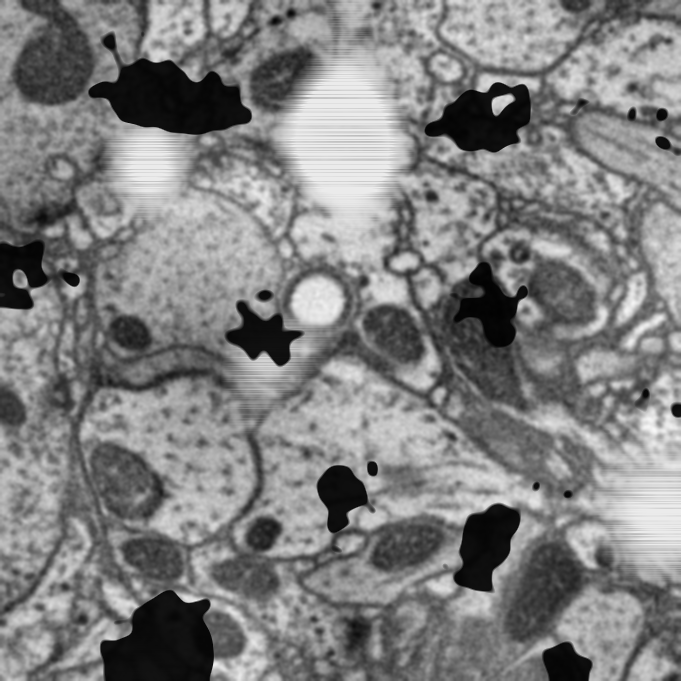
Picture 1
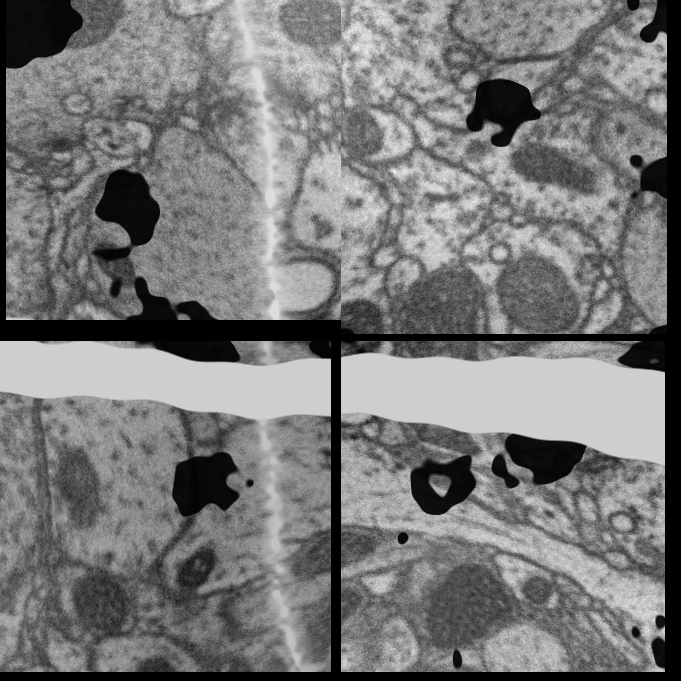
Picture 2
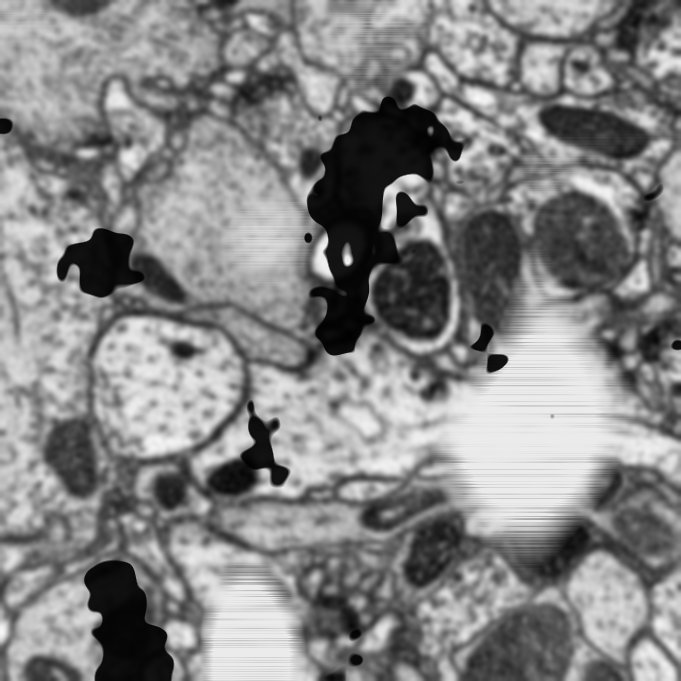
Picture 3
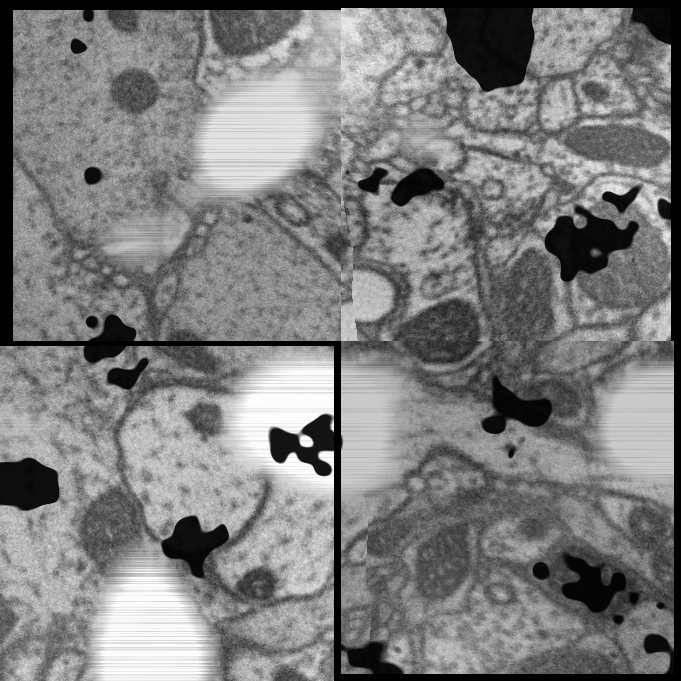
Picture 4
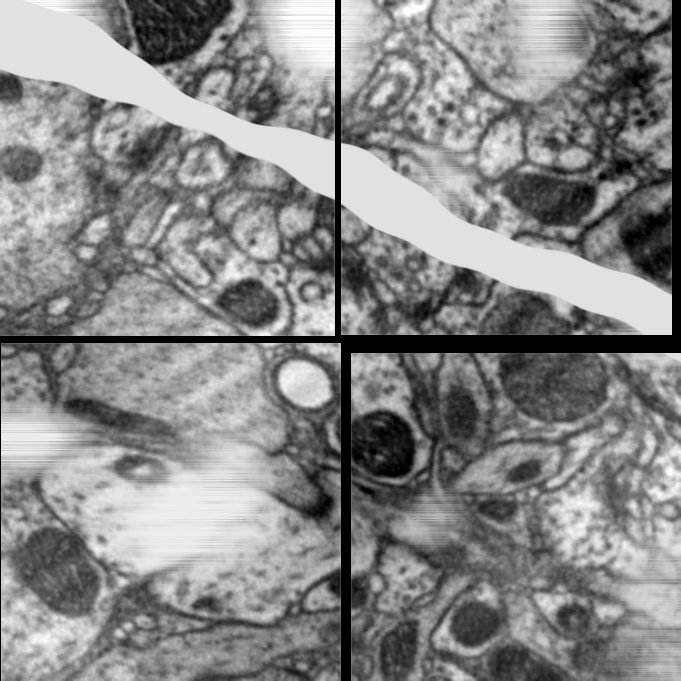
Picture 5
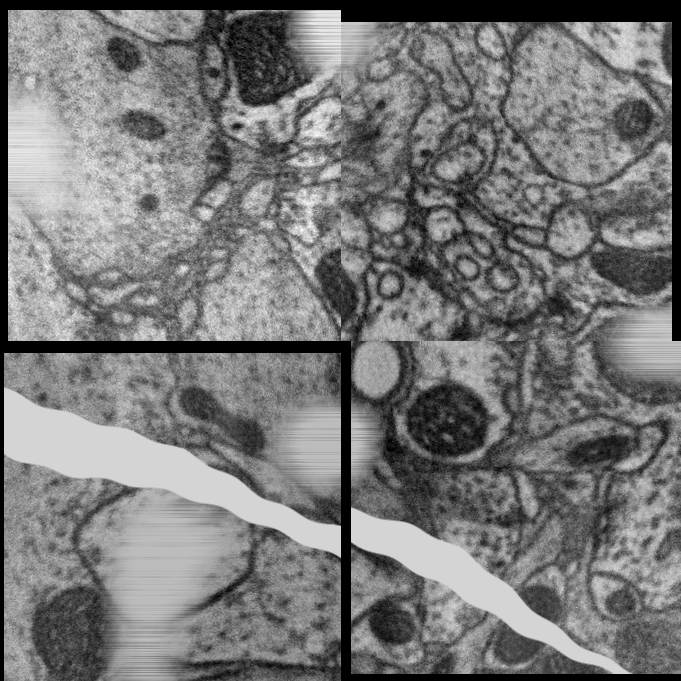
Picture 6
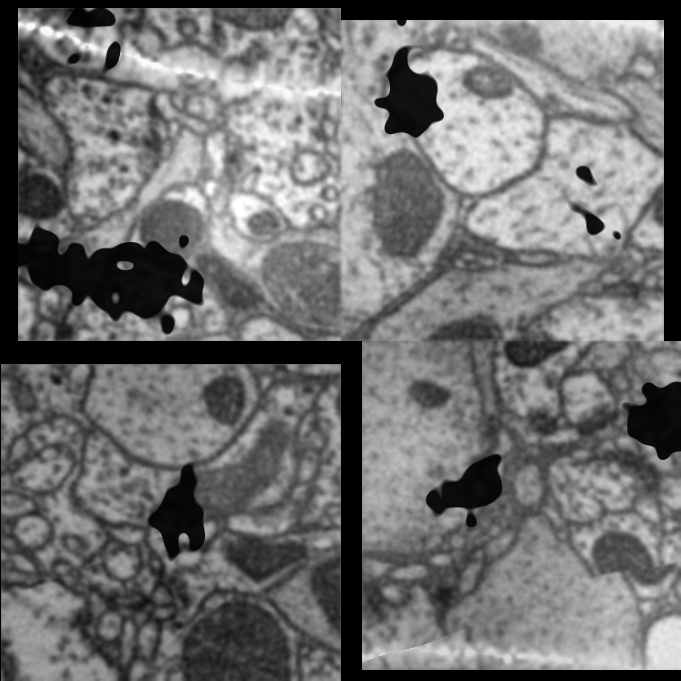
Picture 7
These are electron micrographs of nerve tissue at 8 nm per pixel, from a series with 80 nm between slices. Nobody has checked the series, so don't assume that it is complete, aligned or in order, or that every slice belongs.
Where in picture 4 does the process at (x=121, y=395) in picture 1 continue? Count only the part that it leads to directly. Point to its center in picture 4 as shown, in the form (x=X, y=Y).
(x=200, y=463)

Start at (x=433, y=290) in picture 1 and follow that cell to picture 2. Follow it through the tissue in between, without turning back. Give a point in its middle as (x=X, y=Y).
(x=405, y=274)

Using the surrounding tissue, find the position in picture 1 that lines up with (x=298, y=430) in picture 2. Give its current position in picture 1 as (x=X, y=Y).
(x=361, y=408)

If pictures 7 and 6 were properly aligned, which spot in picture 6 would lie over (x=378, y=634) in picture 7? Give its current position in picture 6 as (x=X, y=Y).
(x=110, y=366)

